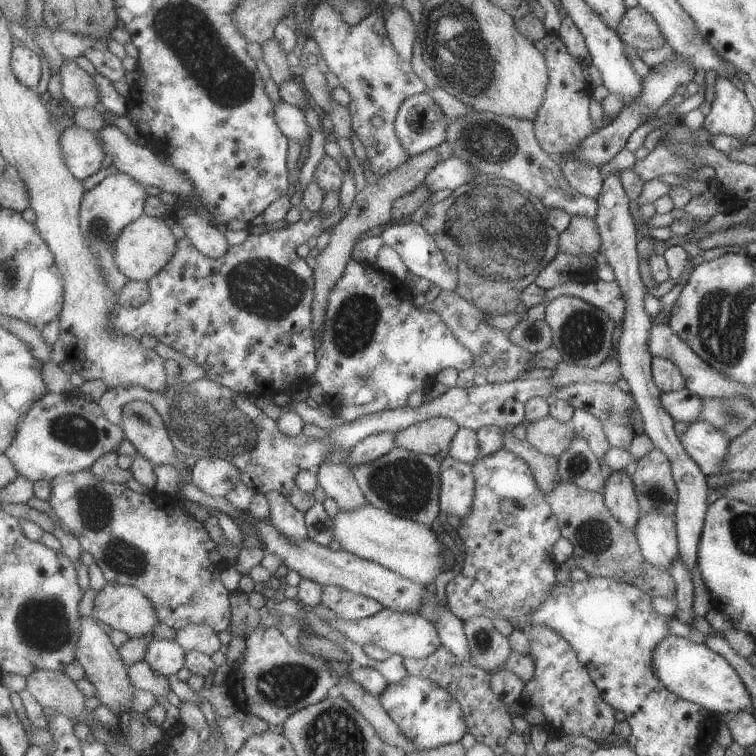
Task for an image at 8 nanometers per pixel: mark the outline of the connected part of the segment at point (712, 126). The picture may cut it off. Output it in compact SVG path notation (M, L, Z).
M719 75L715 77L713 88L714 98L710 104L709 113L704 116L703 129L710 134L725 134L739 140L751 134L755 115L743 90L738 90L731 80Z

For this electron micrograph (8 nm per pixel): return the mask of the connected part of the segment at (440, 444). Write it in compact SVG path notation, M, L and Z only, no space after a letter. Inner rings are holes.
M433 417L398 432L396 443L416 453L436 456L443 462L450 455L451 443L460 428L452 418Z

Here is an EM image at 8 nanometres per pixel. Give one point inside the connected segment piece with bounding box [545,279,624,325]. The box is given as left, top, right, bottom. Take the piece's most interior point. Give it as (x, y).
(606, 296)

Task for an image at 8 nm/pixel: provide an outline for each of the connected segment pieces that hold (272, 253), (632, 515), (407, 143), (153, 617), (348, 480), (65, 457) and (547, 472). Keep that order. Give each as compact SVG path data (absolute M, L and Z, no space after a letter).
M338 207L333 210L332 214L325 218L315 213L313 218L309 221L300 221L299 223L288 223L286 227L282 229L275 229L268 233L261 235L248 236L241 244L231 245L231 248L227 251L225 256L218 259L212 259L206 254L203 254L192 242L191 239L185 237L178 240L178 251L175 253L173 259L167 263L167 266L155 275L148 283L150 284L151 298L148 303L145 303L140 308L124 307L119 304L119 308L115 308L114 315L111 315L110 326L114 329L115 333L123 333L124 335L131 335L136 339L141 340L145 335L157 337L160 342L170 346L177 352L181 352L186 357L199 364L203 370L205 370L205 376L211 380L229 387L237 392L242 392L245 396L271 398L277 394L279 390L284 390L288 394L295 393L298 389L308 387L314 383L314 374L318 371L318 356L316 355L316 336L314 334L314 302L315 302L315 272L313 268L307 264L307 260L304 260L297 254L297 248L301 244L306 244L311 238L321 235L327 235L333 228L333 226L339 224L343 220L345 214L343 210L339 210Z
M628 469L609 471L608 476L605 476L603 488L602 495L609 512L620 525L634 531L639 510Z
M428 91L403 103L395 126L408 155L413 158L447 141L450 122Z
M107 582L96 594L93 615L97 620L108 624L111 628L125 632L130 638L150 637L155 639L155 628L159 626L160 616L153 601L137 587Z
M349 464L320 465L317 482L323 494L335 500L343 511L354 511L369 504Z
M49 393L42 398L23 417L13 444L6 454L13 461L21 475L30 481L52 481L67 473L78 473L92 468L97 460L109 453L116 453L125 440L126 432L120 424L112 423L106 416L103 407L95 401L72 393Z
M510 429L506 430L505 448L522 456L527 464L531 465L536 480L545 494L549 494L560 480L558 473L558 457L544 455L535 448L527 439L517 440Z

